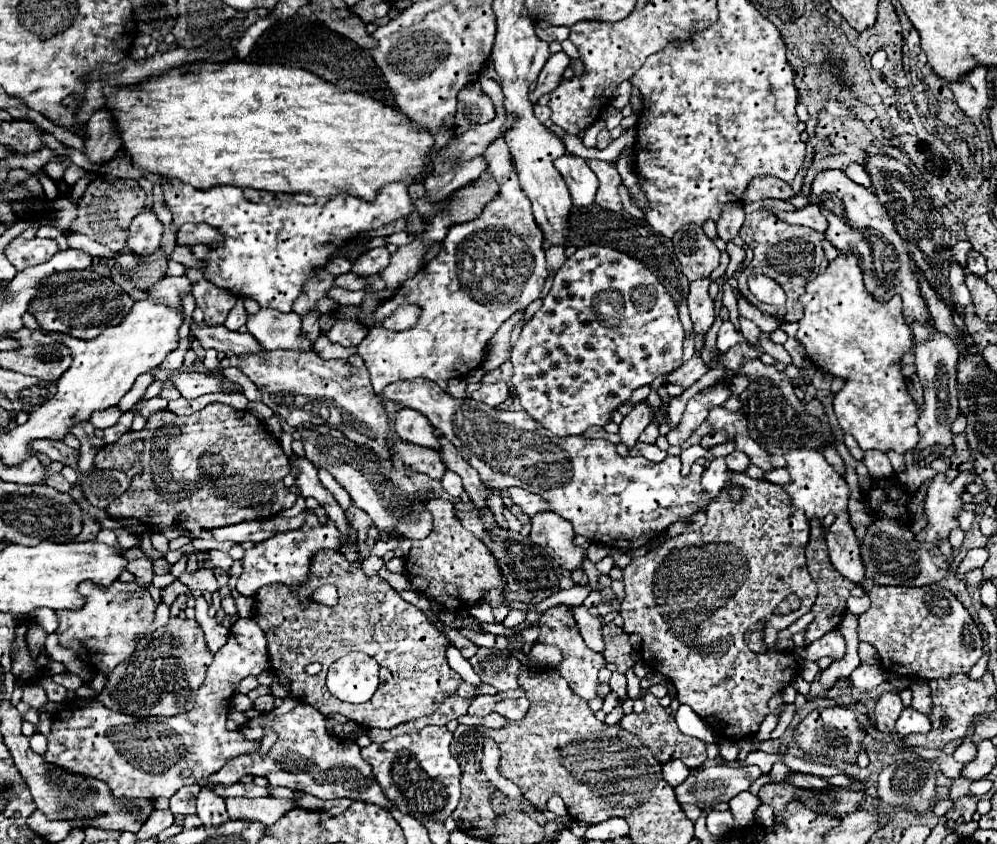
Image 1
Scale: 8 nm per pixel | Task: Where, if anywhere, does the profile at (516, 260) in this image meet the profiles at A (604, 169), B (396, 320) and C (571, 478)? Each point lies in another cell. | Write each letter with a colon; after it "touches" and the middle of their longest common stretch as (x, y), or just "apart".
A: apart
B: touches (395, 312)
C: touches (411, 378)

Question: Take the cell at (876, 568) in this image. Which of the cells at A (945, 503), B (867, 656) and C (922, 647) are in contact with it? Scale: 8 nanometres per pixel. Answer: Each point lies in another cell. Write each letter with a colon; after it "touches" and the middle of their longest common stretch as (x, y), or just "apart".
A: touches (925, 541)
B: apart
C: touches (908, 585)

